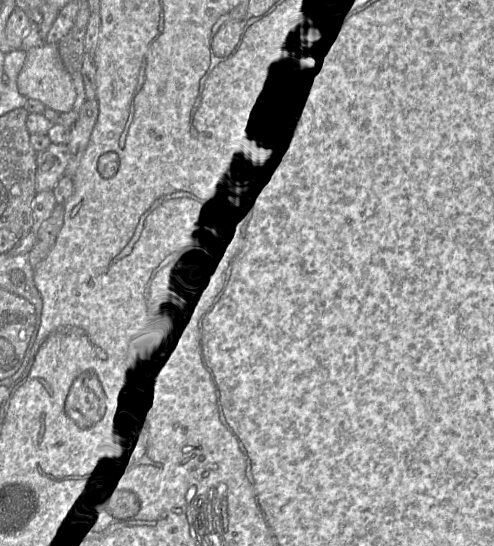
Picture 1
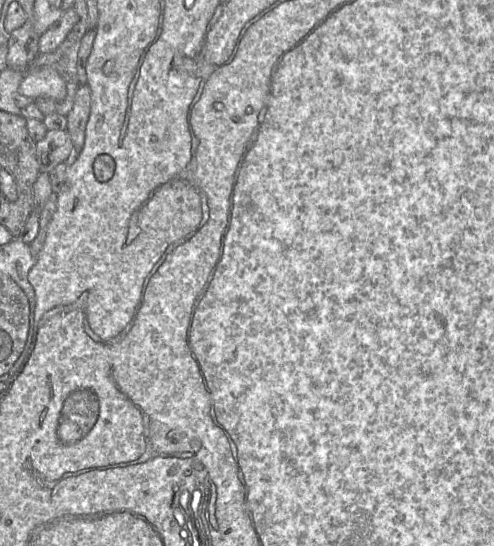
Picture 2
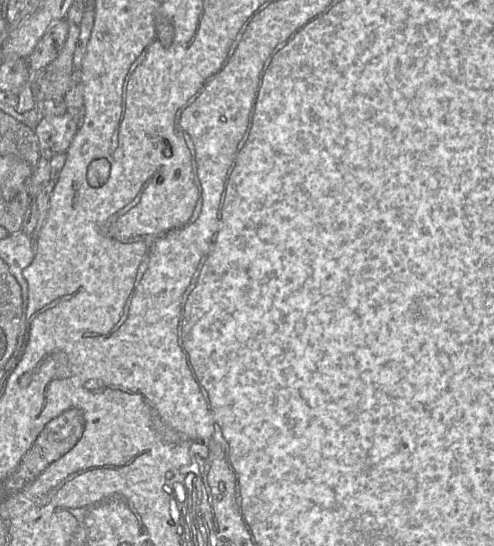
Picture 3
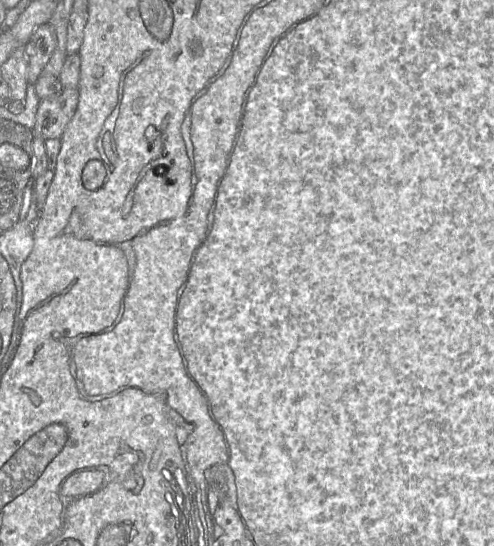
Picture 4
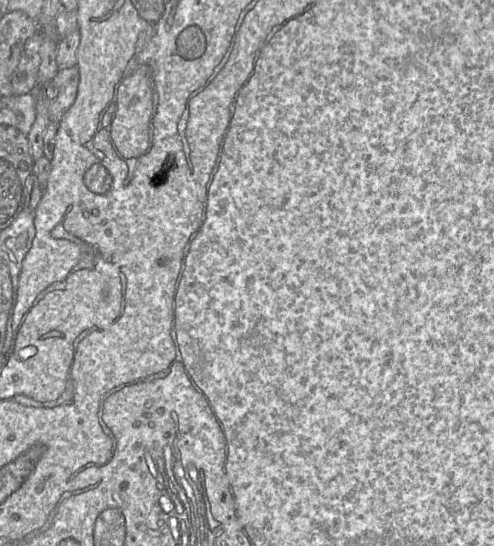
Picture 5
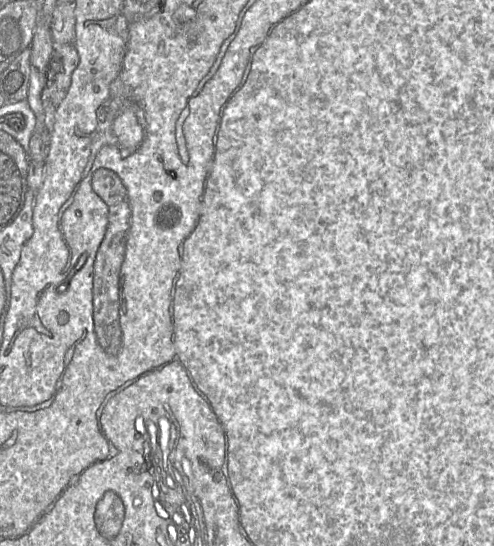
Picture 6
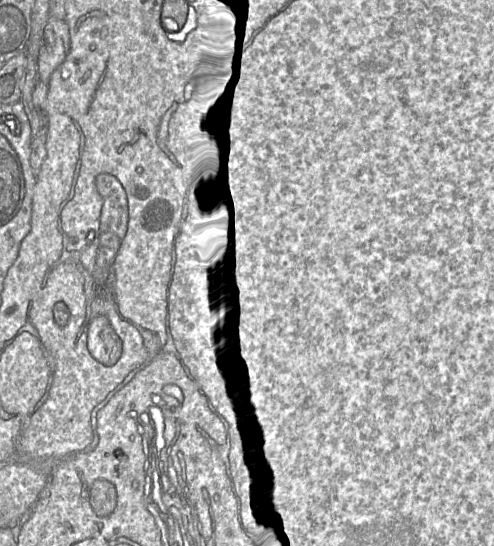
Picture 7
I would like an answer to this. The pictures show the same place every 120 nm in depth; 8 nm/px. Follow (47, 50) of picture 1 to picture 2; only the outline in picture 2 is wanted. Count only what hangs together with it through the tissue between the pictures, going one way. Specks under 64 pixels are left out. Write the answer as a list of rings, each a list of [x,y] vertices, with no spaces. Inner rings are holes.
[[[31,65],[24,73],[18,92],[33,99],[47,97],[60,101],[65,98],[67,89],[64,79],[56,70]]]

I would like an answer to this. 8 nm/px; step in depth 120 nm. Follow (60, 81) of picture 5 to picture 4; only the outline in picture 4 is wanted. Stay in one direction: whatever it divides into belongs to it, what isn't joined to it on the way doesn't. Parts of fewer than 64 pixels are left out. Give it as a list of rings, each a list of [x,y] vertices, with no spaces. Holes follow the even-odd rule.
[[[63,88],[57,96],[40,99],[36,123],[32,129],[34,136],[44,140],[60,139],[76,112],[78,99],[78,88]]]

